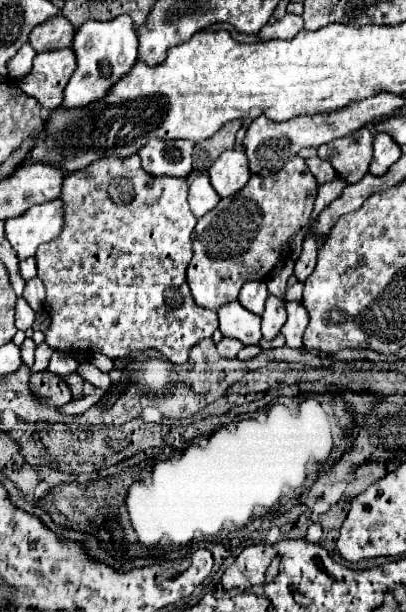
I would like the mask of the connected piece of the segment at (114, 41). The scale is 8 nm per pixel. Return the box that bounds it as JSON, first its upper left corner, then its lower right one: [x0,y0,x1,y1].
[63,16,137,110]

